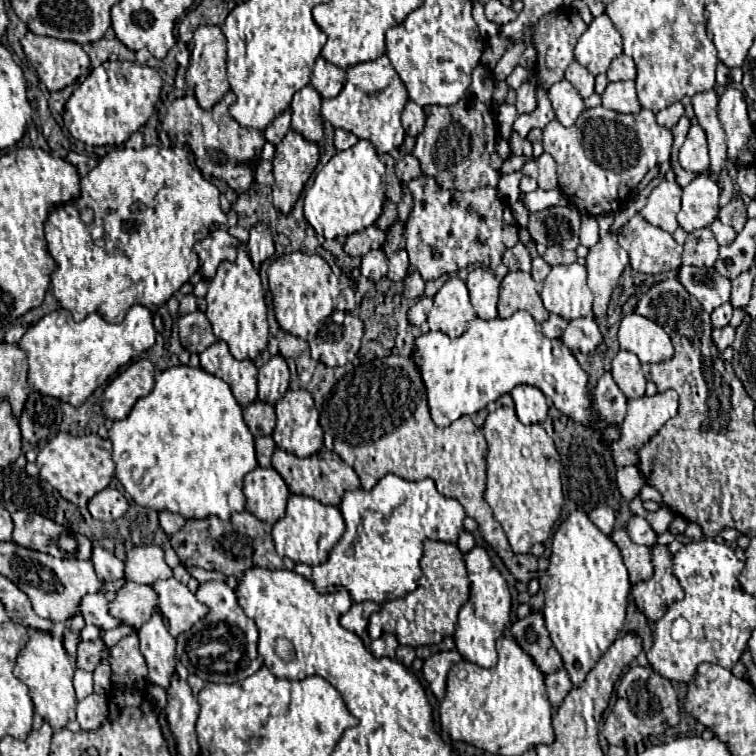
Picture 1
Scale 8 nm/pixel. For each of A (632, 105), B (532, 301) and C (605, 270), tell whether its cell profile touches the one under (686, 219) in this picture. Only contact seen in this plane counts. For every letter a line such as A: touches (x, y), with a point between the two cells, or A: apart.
A: apart
B: apart
C: apart

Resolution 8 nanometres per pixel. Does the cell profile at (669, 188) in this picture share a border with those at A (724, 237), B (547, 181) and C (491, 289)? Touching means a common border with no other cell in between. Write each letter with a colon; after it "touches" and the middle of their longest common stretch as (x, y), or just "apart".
A: apart
B: apart
C: apart

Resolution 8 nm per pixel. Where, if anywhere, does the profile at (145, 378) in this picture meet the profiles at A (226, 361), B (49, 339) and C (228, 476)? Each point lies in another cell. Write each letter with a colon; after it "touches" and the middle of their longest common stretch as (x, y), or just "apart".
A: apart
B: touches (137, 357)
C: touches (136, 400)

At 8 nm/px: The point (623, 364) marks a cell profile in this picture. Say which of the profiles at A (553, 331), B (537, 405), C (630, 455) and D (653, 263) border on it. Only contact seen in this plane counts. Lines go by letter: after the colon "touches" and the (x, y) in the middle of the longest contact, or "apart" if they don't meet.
A: apart
B: apart
C: touches (636, 398)
D: apart

